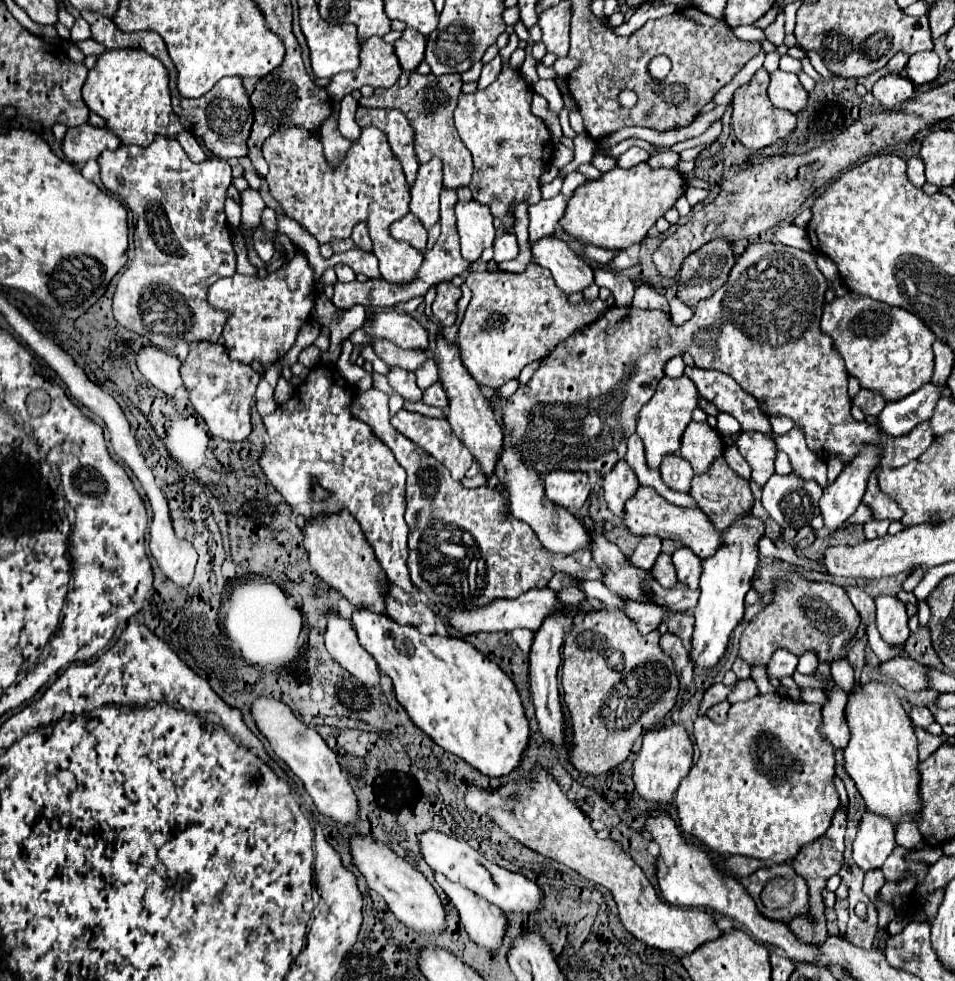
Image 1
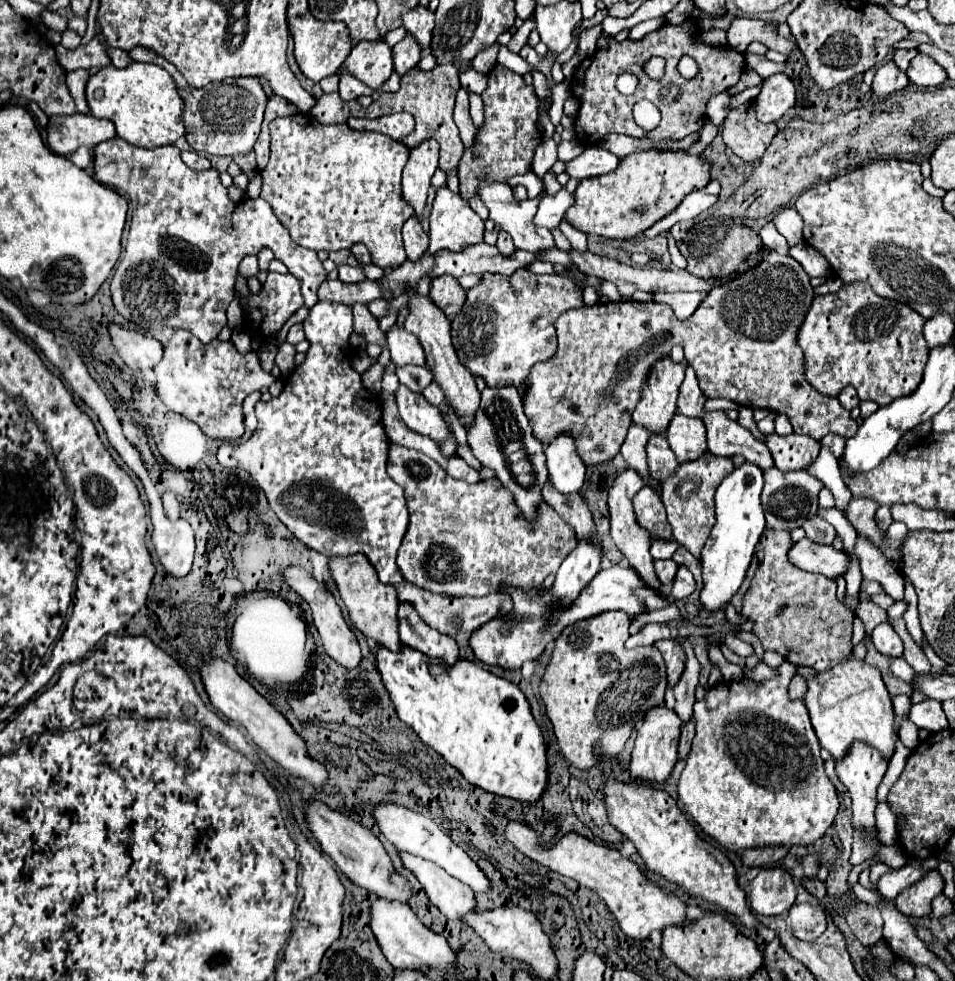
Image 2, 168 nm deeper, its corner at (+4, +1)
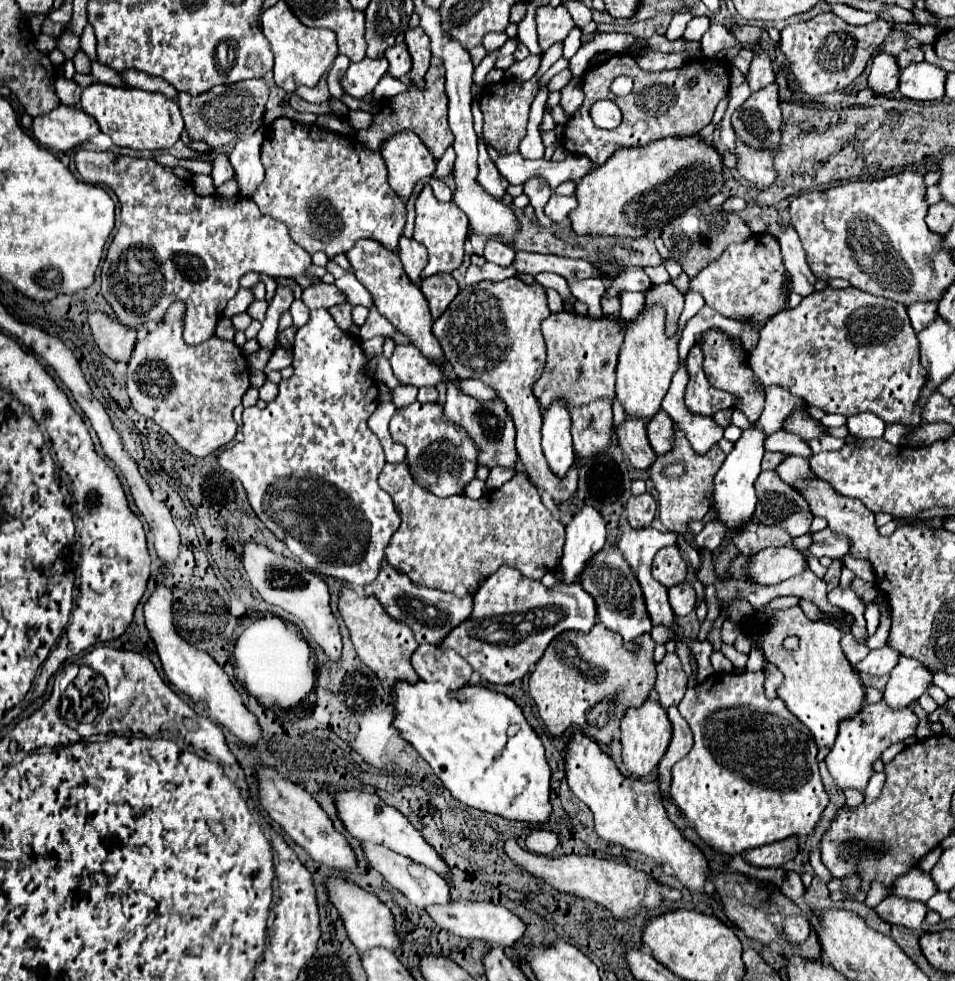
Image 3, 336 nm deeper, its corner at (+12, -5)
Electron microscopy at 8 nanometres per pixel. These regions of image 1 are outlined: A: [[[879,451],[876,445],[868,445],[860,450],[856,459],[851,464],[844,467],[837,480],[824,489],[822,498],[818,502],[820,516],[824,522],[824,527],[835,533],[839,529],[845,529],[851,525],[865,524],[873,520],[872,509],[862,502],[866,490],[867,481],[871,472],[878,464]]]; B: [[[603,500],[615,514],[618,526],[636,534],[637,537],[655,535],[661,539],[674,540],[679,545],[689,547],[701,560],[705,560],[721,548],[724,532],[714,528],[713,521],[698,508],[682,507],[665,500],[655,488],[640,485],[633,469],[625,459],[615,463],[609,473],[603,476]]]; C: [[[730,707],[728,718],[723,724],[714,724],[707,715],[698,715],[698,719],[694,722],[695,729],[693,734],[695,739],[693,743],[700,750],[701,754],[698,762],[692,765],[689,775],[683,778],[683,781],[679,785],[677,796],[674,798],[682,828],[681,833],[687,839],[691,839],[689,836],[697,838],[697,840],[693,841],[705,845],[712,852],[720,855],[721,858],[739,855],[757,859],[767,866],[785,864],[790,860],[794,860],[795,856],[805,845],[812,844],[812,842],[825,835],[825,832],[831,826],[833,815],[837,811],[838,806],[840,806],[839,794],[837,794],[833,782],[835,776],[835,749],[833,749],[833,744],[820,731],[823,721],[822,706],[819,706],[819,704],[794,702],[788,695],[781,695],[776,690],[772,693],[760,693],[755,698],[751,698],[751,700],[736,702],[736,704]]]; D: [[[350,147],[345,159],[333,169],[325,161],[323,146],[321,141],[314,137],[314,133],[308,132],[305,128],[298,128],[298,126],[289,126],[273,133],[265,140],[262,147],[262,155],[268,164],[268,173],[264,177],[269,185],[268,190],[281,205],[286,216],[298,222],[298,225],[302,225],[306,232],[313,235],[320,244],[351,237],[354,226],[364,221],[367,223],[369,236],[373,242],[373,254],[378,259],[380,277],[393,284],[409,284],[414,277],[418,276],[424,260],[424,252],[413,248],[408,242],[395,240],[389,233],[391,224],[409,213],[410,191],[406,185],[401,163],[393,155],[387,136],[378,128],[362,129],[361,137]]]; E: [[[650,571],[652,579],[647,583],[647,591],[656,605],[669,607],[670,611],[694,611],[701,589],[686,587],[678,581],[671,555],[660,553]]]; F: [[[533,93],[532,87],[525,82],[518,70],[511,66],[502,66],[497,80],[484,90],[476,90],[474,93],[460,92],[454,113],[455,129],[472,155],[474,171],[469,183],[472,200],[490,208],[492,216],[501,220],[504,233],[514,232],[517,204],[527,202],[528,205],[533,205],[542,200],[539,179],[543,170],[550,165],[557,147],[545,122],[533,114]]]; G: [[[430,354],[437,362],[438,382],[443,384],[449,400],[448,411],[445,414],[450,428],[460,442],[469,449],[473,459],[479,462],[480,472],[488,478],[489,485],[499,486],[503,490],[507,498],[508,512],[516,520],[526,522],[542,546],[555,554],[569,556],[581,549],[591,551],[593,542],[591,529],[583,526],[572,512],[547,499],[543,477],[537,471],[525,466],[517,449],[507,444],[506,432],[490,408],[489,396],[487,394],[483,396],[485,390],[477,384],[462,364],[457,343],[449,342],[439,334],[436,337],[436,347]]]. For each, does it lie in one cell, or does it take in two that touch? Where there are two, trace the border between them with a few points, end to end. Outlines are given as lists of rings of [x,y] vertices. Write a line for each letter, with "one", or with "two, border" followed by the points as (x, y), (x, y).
A: two, border (861, 500), (856, 509), (840, 525), (840, 528)
B: two, border (640, 485), (624, 502), (621, 525)
C: one
D: one
E: two, border (652, 579), (666, 588), (671, 587), (678, 581)
F: one
G: two, border (506, 443), (496, 463), (495, 474), (499, 485)

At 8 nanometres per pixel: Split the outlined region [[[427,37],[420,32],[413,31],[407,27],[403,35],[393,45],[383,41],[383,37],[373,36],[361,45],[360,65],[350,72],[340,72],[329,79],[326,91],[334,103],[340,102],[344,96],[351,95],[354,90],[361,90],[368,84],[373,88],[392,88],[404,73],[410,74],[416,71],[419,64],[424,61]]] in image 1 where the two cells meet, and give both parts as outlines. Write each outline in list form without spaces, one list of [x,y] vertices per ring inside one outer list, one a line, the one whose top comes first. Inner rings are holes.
[[[407,27],[403,35],[393,44],[397,59],[401,63],[404,73],[410,74],[416,71],[419,64],[424,61],[427,37],[420,32]]]
[[[373,36],[365,40],[361,45],[358,68],[350,72],[340,72],[340,74],[330,78],[326,91],[332,101],[338,103],[344,96],[351,95],[354,90],[361,90],[366,84],[375,89],[392,88],[392,86],[397,85],[397,81],[402,74],[404,74],[404,70],[402,70],[401,63],[397,59],[394,46],[384,42],[383,37]]]

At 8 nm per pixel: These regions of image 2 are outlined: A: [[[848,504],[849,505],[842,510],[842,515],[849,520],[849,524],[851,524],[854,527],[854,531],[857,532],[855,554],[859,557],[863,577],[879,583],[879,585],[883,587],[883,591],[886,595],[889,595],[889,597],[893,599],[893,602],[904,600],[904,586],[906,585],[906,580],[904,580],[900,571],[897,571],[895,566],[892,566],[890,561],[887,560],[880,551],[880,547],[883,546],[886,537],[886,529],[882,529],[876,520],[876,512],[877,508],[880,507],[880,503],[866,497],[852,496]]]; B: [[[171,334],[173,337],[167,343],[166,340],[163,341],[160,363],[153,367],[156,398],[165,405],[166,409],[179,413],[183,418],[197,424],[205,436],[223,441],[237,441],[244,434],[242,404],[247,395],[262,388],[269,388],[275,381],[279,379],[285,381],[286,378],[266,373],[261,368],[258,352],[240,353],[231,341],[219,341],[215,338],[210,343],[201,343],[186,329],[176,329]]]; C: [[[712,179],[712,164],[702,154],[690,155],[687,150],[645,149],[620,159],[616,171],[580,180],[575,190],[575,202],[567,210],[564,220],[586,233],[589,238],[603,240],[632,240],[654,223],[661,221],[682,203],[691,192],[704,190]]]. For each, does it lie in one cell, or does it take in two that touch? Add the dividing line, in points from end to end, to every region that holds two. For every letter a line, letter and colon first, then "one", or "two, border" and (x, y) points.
A: two, border (857, 536), (867, 539), (879, 548)
B: one
C: one

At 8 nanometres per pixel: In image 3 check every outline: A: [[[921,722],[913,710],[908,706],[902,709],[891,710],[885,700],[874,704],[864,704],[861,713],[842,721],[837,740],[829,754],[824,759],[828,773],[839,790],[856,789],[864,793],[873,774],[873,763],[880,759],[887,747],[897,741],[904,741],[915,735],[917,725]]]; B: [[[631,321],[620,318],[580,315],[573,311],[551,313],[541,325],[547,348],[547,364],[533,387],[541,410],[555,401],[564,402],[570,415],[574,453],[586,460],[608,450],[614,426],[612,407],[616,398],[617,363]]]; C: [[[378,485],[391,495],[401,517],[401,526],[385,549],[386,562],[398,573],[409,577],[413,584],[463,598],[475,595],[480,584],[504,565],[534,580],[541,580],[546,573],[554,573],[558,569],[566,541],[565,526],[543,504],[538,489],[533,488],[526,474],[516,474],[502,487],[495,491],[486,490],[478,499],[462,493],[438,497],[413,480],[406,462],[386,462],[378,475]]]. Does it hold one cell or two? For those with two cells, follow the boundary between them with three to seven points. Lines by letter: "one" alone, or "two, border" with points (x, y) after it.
A: one
B: one
C: one

